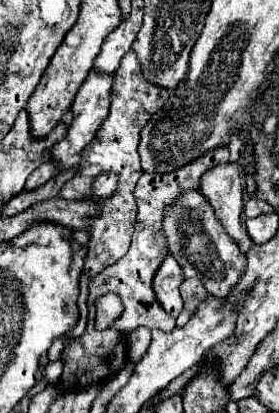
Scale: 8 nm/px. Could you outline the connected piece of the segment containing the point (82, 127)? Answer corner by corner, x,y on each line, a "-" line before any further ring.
91,71
89,79
81,85
73,105
71,105
71,111
73,111
73,123
65,135
65,139
61,139
55,149
51,151
51,157
55,163
59,163
61,171
65,169
71,169
79,163
81,159
81,151
85,145
91,143
91,139
95,137
97,129
101,127
101,123
105,121
107,113
109,113
109,103
111,103
111,83
113,83
113,77
111,75
99,75
95,71

